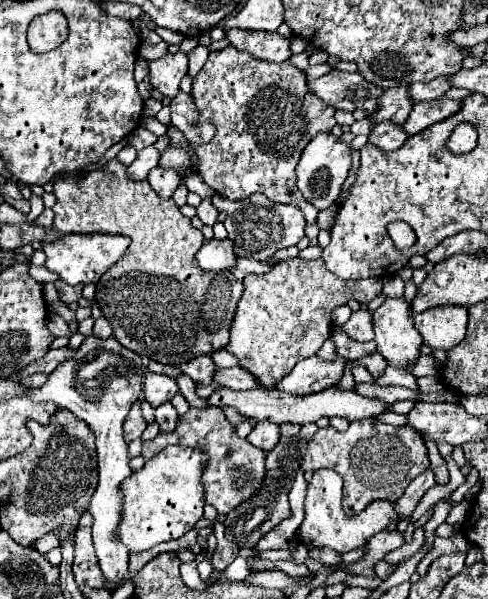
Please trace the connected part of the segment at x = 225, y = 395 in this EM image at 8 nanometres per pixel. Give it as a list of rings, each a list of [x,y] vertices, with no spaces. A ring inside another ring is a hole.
[[[228,387],[216,389],[208,399],[208,405],[218,405],[218,407],[234,407],[238,409],[238,413],[242,413],[244,417],[254,417],[254,419],[270,419],[274,423],[310,423],[310,421],[318,421],[320,417],[332,417],[332,415],[340,415],[340,417],[348,417],[350,421],[354,419],[364,419],[364,417],[376,417],[378,413],[386,411],[386,403],[378,401],[378,399],[366,399],[362,395],[358,395],[356,391],[340,391],[340,389],[326,389],[314,395],[290,395],[290,393],[282,393],[282,391],[266,391],[266,389],[254,389],[254,391],[234,391]]]

